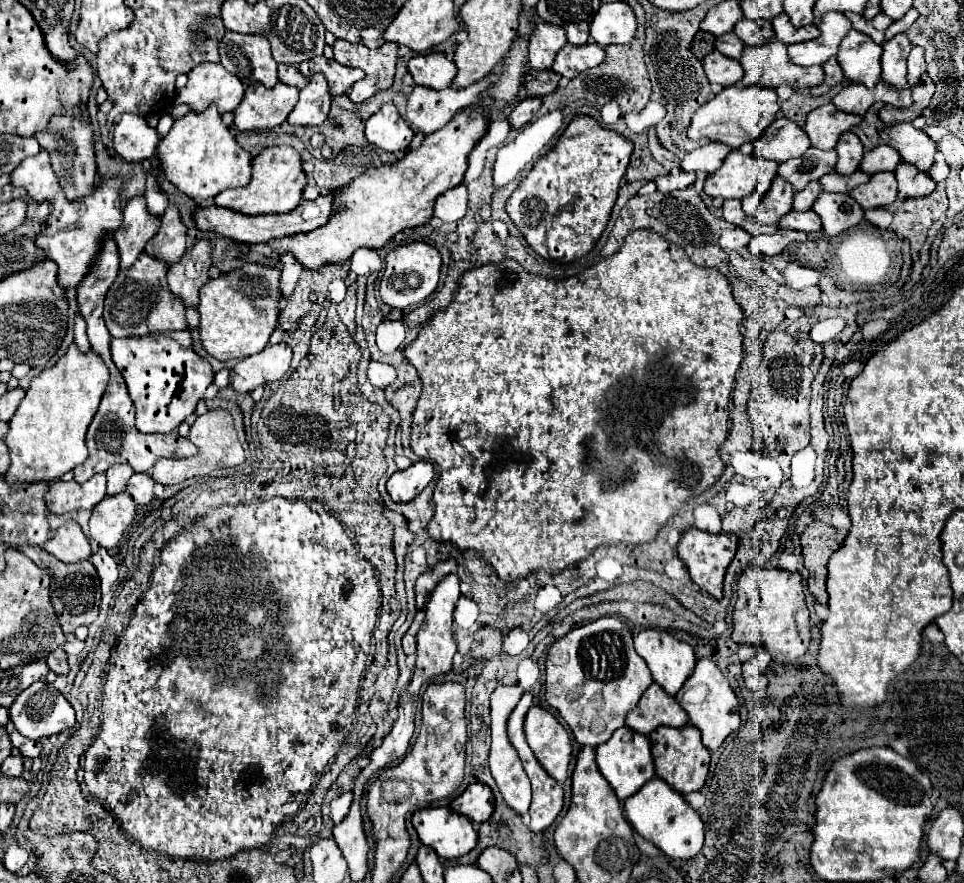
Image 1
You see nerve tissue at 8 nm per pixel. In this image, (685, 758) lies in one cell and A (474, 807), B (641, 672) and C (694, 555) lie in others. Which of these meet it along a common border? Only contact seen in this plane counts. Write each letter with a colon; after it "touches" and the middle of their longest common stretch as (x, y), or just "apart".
A: apart
B: apart
C: apart

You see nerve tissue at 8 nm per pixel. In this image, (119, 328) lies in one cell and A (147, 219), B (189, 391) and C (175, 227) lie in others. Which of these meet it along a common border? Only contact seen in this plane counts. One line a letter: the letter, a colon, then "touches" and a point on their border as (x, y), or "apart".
A: touches (134, 262)
B: touches (149, 333)
C: touches (156, 257)

